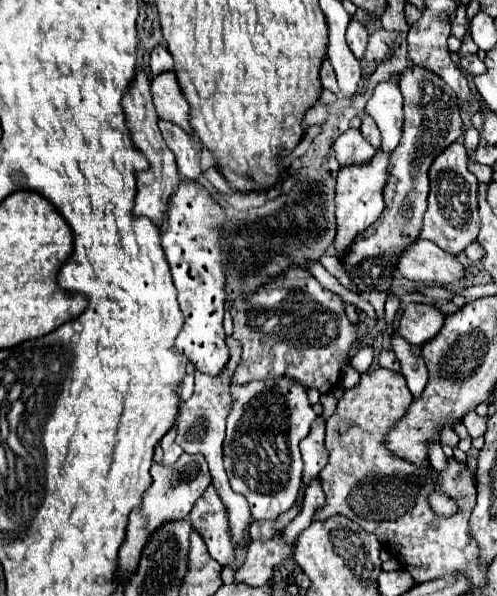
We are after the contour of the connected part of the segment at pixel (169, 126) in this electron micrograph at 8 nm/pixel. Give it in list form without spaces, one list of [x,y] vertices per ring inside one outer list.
[[[158,122],[164,142],[168,144],[168,148],[174,152],[176,156],[176,164],[178,164],[178,172],[182,176],[188,176],[192,180],[196,180],[202,170],[200,170],[200,152],[202,152],[202,144],[194,138],[190,138],[182,128],[178,128],[172,122]]]

